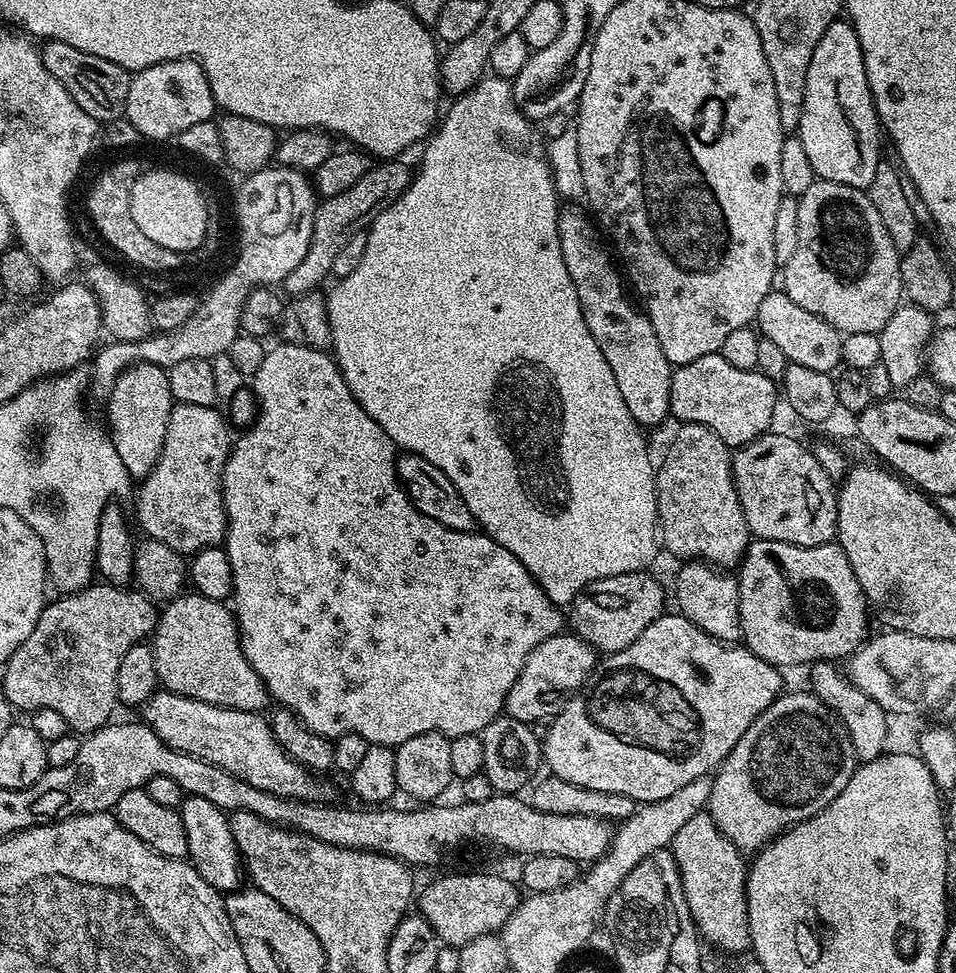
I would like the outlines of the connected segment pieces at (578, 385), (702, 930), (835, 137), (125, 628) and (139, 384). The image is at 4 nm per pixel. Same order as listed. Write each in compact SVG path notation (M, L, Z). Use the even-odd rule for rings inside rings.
M492 74L473 86L469 92L455 97L451 102L453 104L449 106L448 113L445 116L443 113L438 127L431 133L427 143L423 145L423 148L425 147L424 165L420 169L418 167L415 169L407 190L389 208L384 208L371 221L370 227L367 229L368 241L366 242L365 254L362 255L362 262L358 263L352 274L337 283L338 286L333 290L332 297L327 297L328 321L332 327L330 348L340 365L340 372L344 376L346 386L350 386L350 390L354 394L354 398L362 406L362 410L366 410L366 414L370 414L370 418L374 418L374 422L378 422L378 426L382 426L385 434L392 439L393 445L400 450L405 448L406 451L412 452L408 454L413 457L430 462L435 468L442 470L442 474L446 474L446 478L450 478L450 482L458 490L462 502L466 502L466 506L470 510L470 514L475 518L477 525L492 539L497 540L502 547L510 550L510 554L514 554L514 558L518 558L518 562L522 562L522 566L526 566L526 570L537 580L542 591L555 604L568 606L571 605L576 596L583 593L588 584L594 583L595 580L610 578L612 575L626 574L627 572L638 572L649 567L651 560L658 551L654 460L652 464L651 458L648 457L648 444L644 441L645 433L630 414L630 410L626 410L626 402L622 402L622 393L618 390L618 382L614 382L614 370L610 370L606 358L602 358L602 350L598 350L598 342L594 342L594 334L590 334L590 330L584 321L576 287L570 278L570 270L566 270L566 262L562 258L562 246L558 242L558 218L562 211L562 200L556 193L555 182L552 180L552 171L549 168L547 159L540 154L539 156L531 156L528 152L512 152L511 146L500 137L500 132L524 132L530 127L529 121L512 98L511 83L507 79Z
M707 811L694 814L694 818L690 818L678 834L674 834L670 851L674 862L678 862L686 906L696 924L697 933L720 952L747 953L752 947L752 939L748 929L745 857L722 834L722 830L718 830L714 818Z
M847 19L830 22L826 34L822 34L818 46L814 46L810 70L806 70L806 98L798 135L819 179L865 190L874 182L874 170L882 163L882 129L866 78L862 46Z
M93 582L87 588L81 588L79 592L69 592L61 595L61 600L45 603L41 610L41 616L38 618L37 625L34 630L30 631L30 636L16 650L14 654L3 665L4 684L2 684L2 691L6 694L6 698L13 706L13 709L20 710L25 708L28 714L31 714L41 708L49 708L58 714L62 714L62 718L66 718L69 729L76 734L91 734L97 732L99 728L103 728L105 724L113 719L112 711L118 708L118 701L116 699L116 679L118 678L118 666L122 666L122 657L125 656L126 650L130 650L130 646L147 641L149 637L156 631L156 621L158 619L158 608L153 601L149 600L143 592L133 590L127 592L129 589L124 586L117 586L107 582Z
M132 364L114 382L112 393L106 398L106 424L122 462L134 478L150 475L158 462L166 442L166 426L170 422L173 403L168 373L156 364Z

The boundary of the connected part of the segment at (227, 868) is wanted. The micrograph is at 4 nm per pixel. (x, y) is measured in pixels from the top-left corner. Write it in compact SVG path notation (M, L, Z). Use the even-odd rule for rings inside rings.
M185 795L184 803L178 811L182 818L182 826L186 826L187 859L192 867L196 868L200 877L217 892L235 892L241 887L240 879L245 879L246 868L234 842L234 834L230 830L229 813L214 806L214 802L206 802L206 798L189 795Z

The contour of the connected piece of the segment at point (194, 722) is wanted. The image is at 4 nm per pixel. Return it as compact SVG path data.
M167 690L156 691L143 705L143 712L143 723L152 728L162 742L194 758L202 758L208 764L234 774L242 782L250 782L250 786L257 790L266 790L266 794L278 794L278 798L291 800L324 802L331 797L328 796L332 792L331 786L286 754L272 733L271 723L261 713L198 702Z

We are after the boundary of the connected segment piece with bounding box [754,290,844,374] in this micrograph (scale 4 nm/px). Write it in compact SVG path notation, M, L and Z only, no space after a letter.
M773 290L762 298L762 306L756 311L755 327L763 339L775 342L786 354L789 364L797 363L807 369L835 373L841 367L844 336L837 328L830 326L818 314L810 314L810 310L802 310L798 302L794 302L783 290Z

